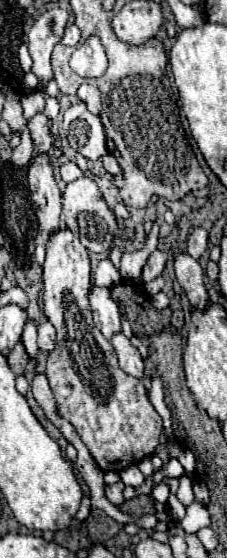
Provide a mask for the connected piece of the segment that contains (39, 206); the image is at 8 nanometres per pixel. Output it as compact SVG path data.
M40 155L34 159L34 165L28 169L28 189L32 201L36 205L38 229L42 235L50 237L52 233L62 229L60 213L62 213L62 195L56 183L56 173L50 165L48 155Z

